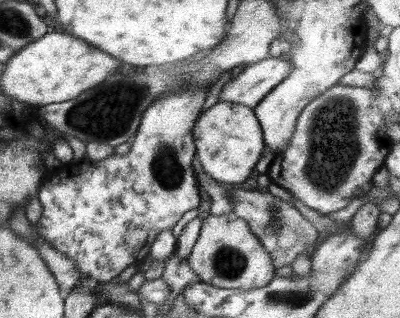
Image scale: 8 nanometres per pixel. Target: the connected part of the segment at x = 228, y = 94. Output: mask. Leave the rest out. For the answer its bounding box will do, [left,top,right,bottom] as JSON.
[219,57,290,109]

